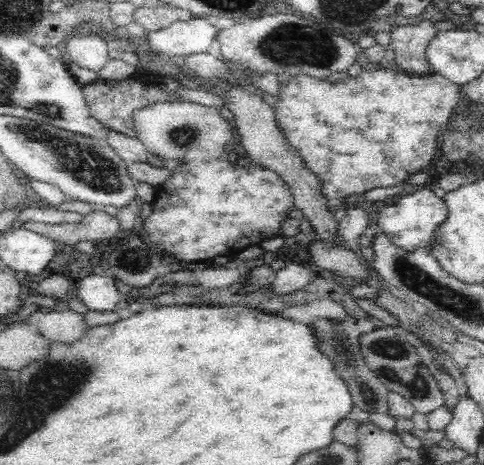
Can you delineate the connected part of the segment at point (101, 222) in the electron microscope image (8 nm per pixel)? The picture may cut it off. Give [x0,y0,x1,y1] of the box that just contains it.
[20,205,121,245]

